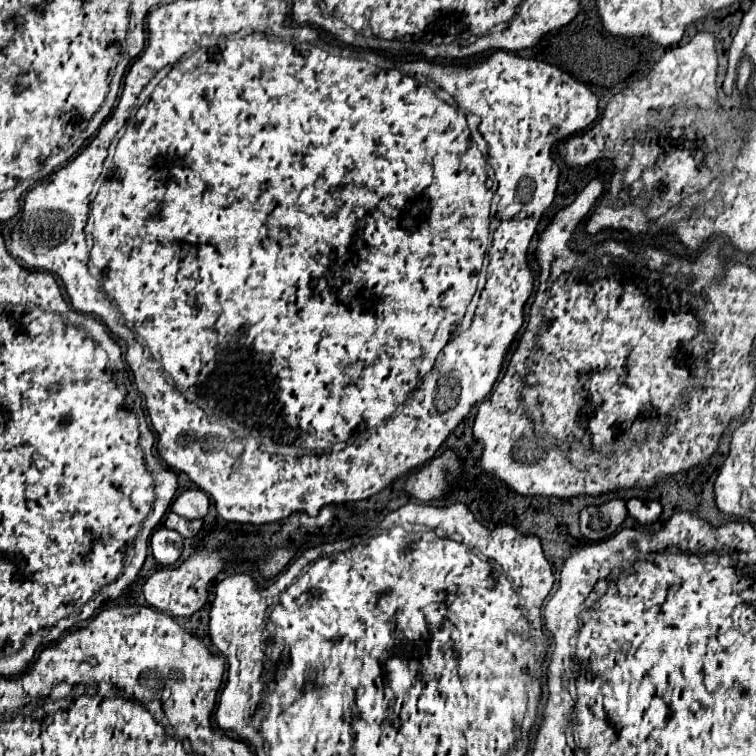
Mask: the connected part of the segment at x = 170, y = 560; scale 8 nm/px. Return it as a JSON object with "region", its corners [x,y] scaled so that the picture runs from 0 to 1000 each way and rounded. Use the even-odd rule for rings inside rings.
{"region":[[[210,698],[200,709],[200,730],[205,741],[216,749],[226,749],[237,741],[242,725],[242,712],[224,698]]]}

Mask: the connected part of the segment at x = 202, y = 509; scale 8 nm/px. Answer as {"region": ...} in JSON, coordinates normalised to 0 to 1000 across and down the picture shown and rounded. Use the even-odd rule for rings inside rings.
{"region":[[[245,648],[242,653],[237,653],[237,659],[229,664],[226,672],[231,680],[239,680],[250,688],[269,685],[276,672],[276,659],[269,648]]]}

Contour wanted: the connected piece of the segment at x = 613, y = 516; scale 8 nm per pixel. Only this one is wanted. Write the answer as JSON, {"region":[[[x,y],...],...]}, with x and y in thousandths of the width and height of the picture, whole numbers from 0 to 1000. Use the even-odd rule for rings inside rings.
{"region":[[[806,661],[792,669],[774,669],[766,677],[769,706],[779,714],[800,714],[811,709],[829,685],[827,661]]]}

